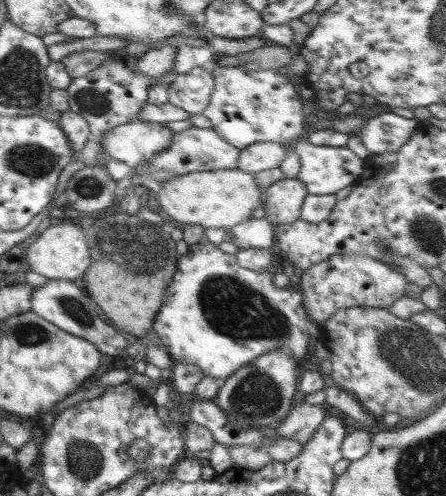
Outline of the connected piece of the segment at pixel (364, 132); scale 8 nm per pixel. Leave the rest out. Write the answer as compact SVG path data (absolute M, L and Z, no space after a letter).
M383 112L367 119L361 125L361 142L368 152L390 154L415 134L419 121L405 118L393 112Z

